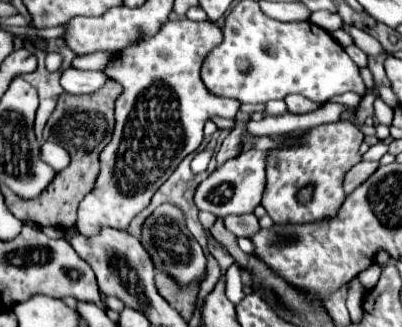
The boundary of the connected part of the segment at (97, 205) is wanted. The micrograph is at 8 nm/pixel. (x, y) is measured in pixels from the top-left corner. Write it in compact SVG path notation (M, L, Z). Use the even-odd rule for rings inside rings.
M187 18L169 20L153 38L145 38L137 46L123 50L119 58L105 68L105 74L123 86L123 94L115 102L115 132L113 140L101 152L101 170L95 180L95 188L79 204L77 228L81 234L93 234L99 226L127 230L129 222L149 206L151 196L175 172L179 162L199 148L205 120L219 112L224 118L235 118L239 102L231 98L209 96L199 74L207 52L217 48L221 42L223 34L213 22L191 22Z

